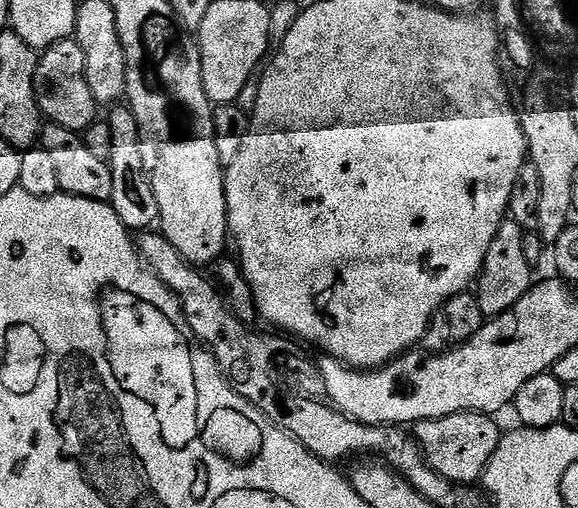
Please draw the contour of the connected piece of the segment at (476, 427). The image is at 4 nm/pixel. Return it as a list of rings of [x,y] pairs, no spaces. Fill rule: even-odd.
[[[459,412],[446,418],[417,420],[414,439],[428,459],[428,465],[442,478],[452,484],[472,486],[483,477],[490,458],[494,458],[494,450],[498,450],[502,428],[492,420],[495,419],[487,412]]]

